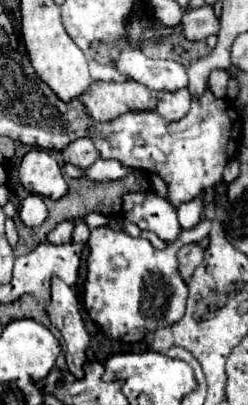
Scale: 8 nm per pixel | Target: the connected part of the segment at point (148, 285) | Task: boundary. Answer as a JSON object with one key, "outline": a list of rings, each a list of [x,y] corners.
{"outline":[[[211,202],[211,204],[207,204],[205,216],[197,224],[197,228],[183,230],[179,234],[179,238],[175,242],[167,244],[163,250],[153,248],[149,240],[131,238],[129,234],[115,232],[115,230],[107,228],[107,226],[91,230],[91,236],[89,236],[89,242],[87,242],[89,258],[87,258],[85,296],[83,296],[83,304],[85,304],[85,310],[91,316],[91,320],[97,322],[109,338],[123,340],[123,342],[139,342],[145,336],[145,332],[153,332],[153,330],[157,330],[161,326],[171,326],[177,320],[181,320],[183,314],[185,314],[187,286],[185,286],[185,282],[183,282],[183,278],[179,276],[179,270],[177,270],[177,252],[185,244],[203,240],[211,230],[211,220],[213,218],[215,218],[215,204]]]}

